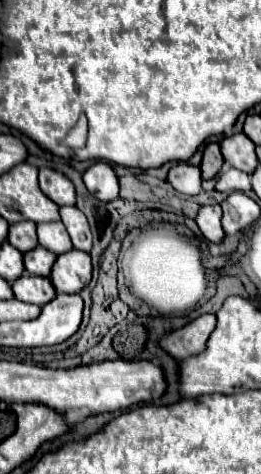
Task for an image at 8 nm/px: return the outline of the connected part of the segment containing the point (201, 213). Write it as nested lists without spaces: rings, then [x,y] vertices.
[[[204,205],[204,207],[198,209],[196,223],[198,223],[200,231],[204,233],[204,237],[206,237],[208,241],[212,241],[212,243],[222,241],[222,237],[224,237],[220,219],[222,219],[222,209],[220,209],[220,205]]]

